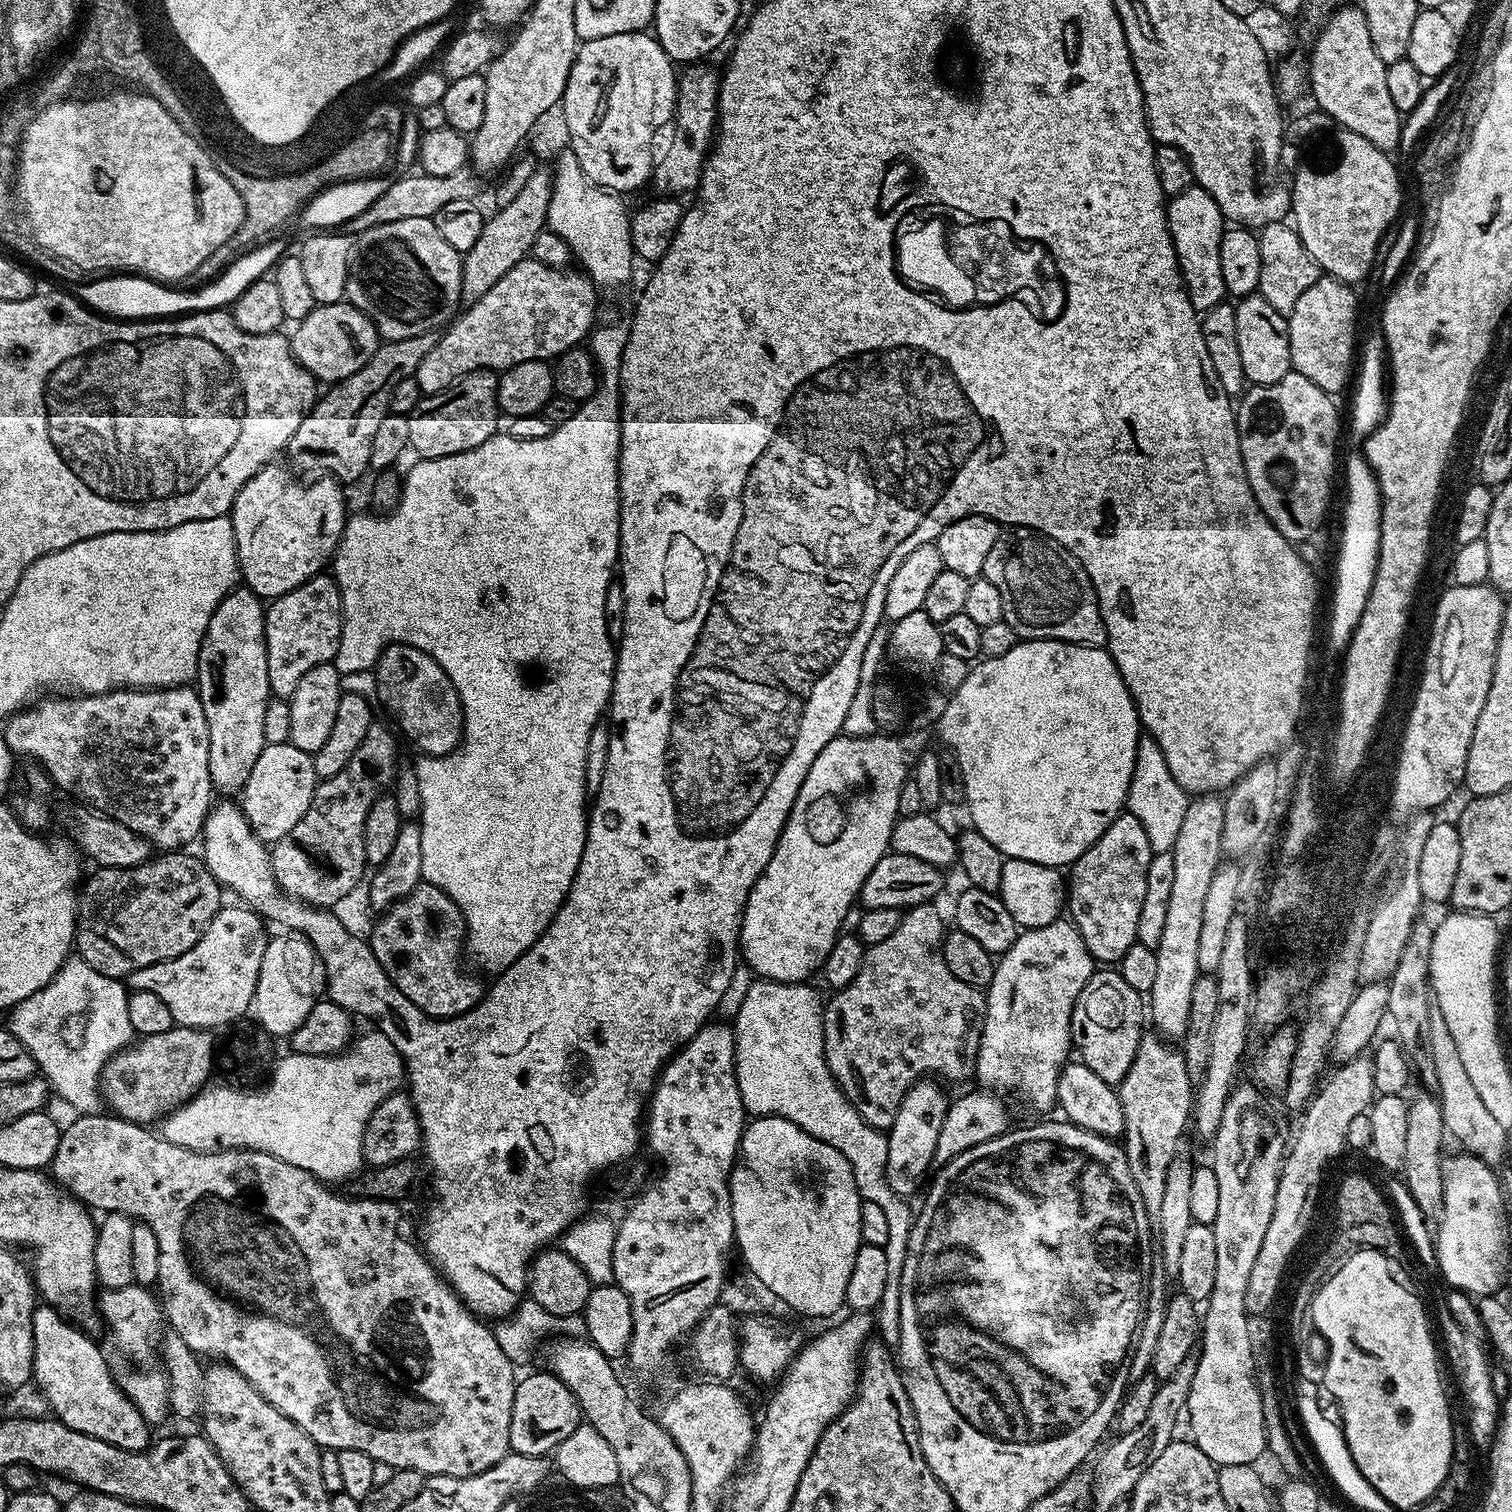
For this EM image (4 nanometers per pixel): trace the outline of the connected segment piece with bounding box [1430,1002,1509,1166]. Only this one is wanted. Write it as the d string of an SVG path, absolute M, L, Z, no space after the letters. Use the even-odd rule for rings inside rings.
M1433 1002L1430 1006L1430 1046L1434 1054L1434 1070L1438 1070L1438 1099L1440 1109L1444 1115L1445 1129L1461 1144L1461 1149L1480 1160L1485 1160L1490 1165L1499 1165L1498 1162L1504 1156L1504 1147L1508 1144L1509 1133L1494 1117L1490 1115L1490 1110L1486 1110L1486 1105L1482 1102L1482 1097L1478 1095L1478 1090L1474 1090L1474 1082L1470 1082L1470 1077L1466 1075L1466 1069L1462 1067L1462 1057L1458 1055L1458 1046L1454 1046L1454 1038L1450 1038L1450 1030L1446 1030L1446 1022L1442 1018L1442 1010Z

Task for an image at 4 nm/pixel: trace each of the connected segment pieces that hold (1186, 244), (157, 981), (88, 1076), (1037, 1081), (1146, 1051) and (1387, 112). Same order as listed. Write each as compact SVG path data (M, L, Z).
M1193 186L1182 190L1182 194L1171 197L1166 204L1168 229L1180 263L1184 288L1197 314L1210 311L1214 306L1225 303L1226 293L1222 282L1222 265L1218 259L1218 246L1222 246L1222 234L1226 221L1218 202L1206 189Z
M247 906L239 907L221 907L202 938L190 950L186 950L186 954L170 958L166 962L158 962L154 966L142 966L142 970L134 970L126 977L127 987L134 992L150 990L150 994L158 994L158 998L162 998L162 1002L166 1002L170 1009L173 1025L209 1030L217 1030L223 1024L235 1025L243 1017L240 1015L253 1007L259 966L270 939L270 932L264 929L266 924L260 915Z
M69 958L42 990L30 994L11 1009L14 1038L34 1054L39 1075L73 1108L76 1114L101 1111L100 1071L122 1048L133 1043L130 1014L126 1010L129 989L120 980L98 974L90 962Z
M1059 918L1050 922L1046 926L1038 926L1021 931L1012 945L995 961L992 981L986 987L986 999L984 1001L984 1025L982 1026L982 1042L978 1046L978 1062L976 1063L977 1081L981 1080L983 1087L988 1090L995 1090L1000 1094L1009 1094L1013 1092L1016 1096L1021 1096L1026 1103L1038 1111L1040 1114L1048 1114L1051 1108L1057 1103L1056 1095L1058 1094L1058 1078L1064 1065L1069 1063L1070 1056L1068 1051L1073 1051L1072 1043L1072 1011L1076 1005L1076 999L1081 990L1086 986L1086 982L1092 977L1094 971L1094 961L1090 950L1086 950L1086 942L1082 942L1082 934L1078 934L1075 924L1071 919Z
M1159 1035L1141 1036L1138 1054L1134 1054L1126 1078L1118 1085L1124 1114L1122 1147L1130 1166L1130 1178L1134 1178L1138 1194L1142 1194L1142 1206L1146 1206L1148 1224L1154 1230L1162 1226L1158 1214L1166 1196L1166 1170L1177 1159L1180 1135L1187 1124L1189 1127L1194 1110L1194 1085L1186 1070L1184 1053L1171 1047L1175 1048Z
M1345 6L1337 8L1327 17L1328 20L1324 24L1324 29L1316 36L1316 41L1312 44L1312 57L1306 60L1306 76L1310 81L1310 95L1317 99L1319 111L1325 112L1333 122L1335 122L1343 131L1353 132L1354 134L1362 134L1362 138L1366 138L1366 142L1374 142L1374 146L1378 146L1383 152L1389 154L1395 153L1400 146L1400 130L1402 125L1402 113L1394 106L1394 101L1390 98L1389 90L1386 86L1386 70L1388 65L1382 62L1382 58L1378 58L1378 53L1374 50L1374 42L1370 42L1370 30L1366 27L1366 14L1358 6Z

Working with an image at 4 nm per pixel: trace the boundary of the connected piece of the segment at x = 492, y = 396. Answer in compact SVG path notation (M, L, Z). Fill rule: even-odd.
M492 370L471 372L456 383L433 396L424 396L408 416L410 436L408 448L421 460L446 458L482 446L491 436L497 435L496 423L502 420L498 402L497 373Z

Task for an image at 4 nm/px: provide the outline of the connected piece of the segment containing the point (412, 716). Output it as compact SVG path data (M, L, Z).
M391 644L376 660L376 692L384 708L396 719L398 727L425 756L449 756L464 739L464 708L454 682L422 650L409 644Z

